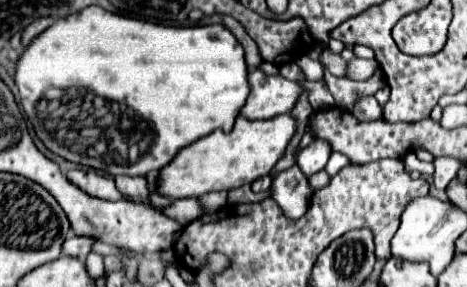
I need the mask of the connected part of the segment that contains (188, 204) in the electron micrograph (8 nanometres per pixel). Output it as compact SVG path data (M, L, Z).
M184 198L184 200L174 200L174 204L164 210L164 214L178 220L182 226L186 226L194 218L200 218L202 214L206 214L206 210L198 198Z

